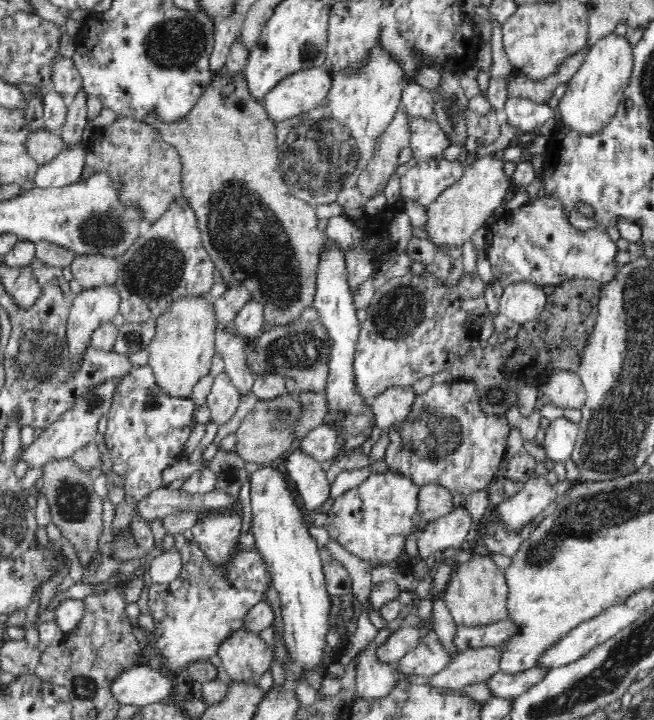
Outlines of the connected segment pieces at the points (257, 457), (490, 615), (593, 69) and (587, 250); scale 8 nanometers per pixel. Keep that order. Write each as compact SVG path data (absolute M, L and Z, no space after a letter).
M290 395L280 396L270 402L256 401L254 408L248 416L242 420L242 424L236 430L237 436L235 451L244 462L252 462L261 467L269 465L276 458L288 450L293 438L289 434L289 426L294 417L299 413L295 397Z
M473 555L451 576L444 603L458 628L480 629L511 618L508 599L510 590L504 570L488 557Z
M609 34L598 40L585 56L584 65L571 77L568 90L559 100L562 121L576 135L590 139L605 132L616 117L632 72L632 47L625 38Z
M541 194L531 200L525 206L512 212L507 212L502 218L487 228L485 236L485 249L491 270L494 275L500 277L504 286L511 283L526 281L537 284L539 287L552 286L568 282L570 280L591 280L601 286L608 286L620 272L618 264L618 242L610 236L608 227L598 224L587 232L574 232L571 225L566 223L563 207L553 196Z

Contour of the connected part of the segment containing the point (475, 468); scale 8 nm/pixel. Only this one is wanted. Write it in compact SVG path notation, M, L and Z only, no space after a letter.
M470 382L433 384L428 392L416 396L414 408L402 426L396 426L402 444L390 444L388 462L400 470L400 474L411 478L420 486L440 485L446 487L454 499L456 507L466 507L466 500L474 492L482 492L500 470L506 450L506 440L511 426L504 415L492 416L481 409L479 398Z

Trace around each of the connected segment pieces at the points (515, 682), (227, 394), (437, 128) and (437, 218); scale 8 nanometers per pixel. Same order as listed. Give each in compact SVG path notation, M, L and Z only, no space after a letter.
M532 667L518 674L504 674L501 670L493 674L483 684L488 688L490 697L515 698L524 695L532 686L542 680L543 670Z
M225 372L218 373L206 399L206 408L211 420L224 424L235 412L241 402L230 376Z
M413 118L412 125L410 147L416 160L438 159L444 156L448 148L454 146L451 134L436 120Z
M493 154L475 159L470 166L465 167L463 177L456 184L452 184L440 196L436 205L428 210L429 218L425 229L436 246L442 241L461 245L482 228L484 222L500 206L505 205L514 181L510 181L512 176L508 176L504 164L502 160L494 158Z

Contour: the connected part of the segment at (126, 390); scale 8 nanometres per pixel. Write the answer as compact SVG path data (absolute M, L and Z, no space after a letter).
M147 364L136 367L111 390L104 442L111 469L121 476L125 494L134 500L151 492L166 489L164 470L182 458L182 448L190 436L193 402L168 398L155 383L153 370Z

